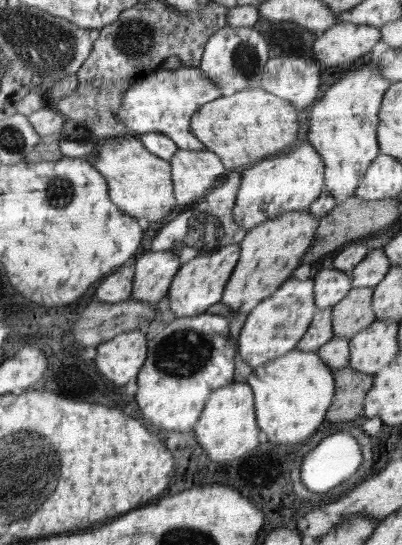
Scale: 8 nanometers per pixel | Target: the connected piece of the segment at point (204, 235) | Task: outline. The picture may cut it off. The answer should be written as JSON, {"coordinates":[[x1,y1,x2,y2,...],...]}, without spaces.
{"coordinates":[[228,172,225,181,219,187,211,189,204,198,191,205,190,209,180,212,175,218,165,223,151,244,151,250,172,251,179,256,180,263,191,261,198,255,213,251,217,247,239,244,245,237,245,231,234,220,234,207,240,188,242,174]]}

